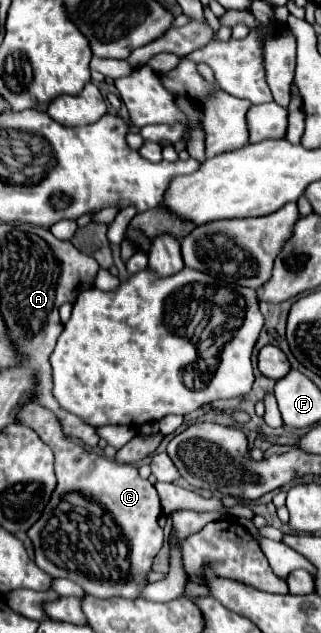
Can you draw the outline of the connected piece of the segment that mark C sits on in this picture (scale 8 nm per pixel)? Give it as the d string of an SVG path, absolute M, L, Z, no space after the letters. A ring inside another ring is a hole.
M35 402L21 408L19 422L35 430L37 436L55 454L57 486L41 518L27 530L27 536L35 548L37 566L53 578L67 578L77 582L85 594L97 598L137 598L139 590L147 584L147 572L151 570L153 558L163 546L163 530L157 524L157 518L161 516L161 503L155 486L149 480L143 480L135 466L109 460L103 455L85 450L75 442L69 442L63 436L55 416L45 412L45 408Z

